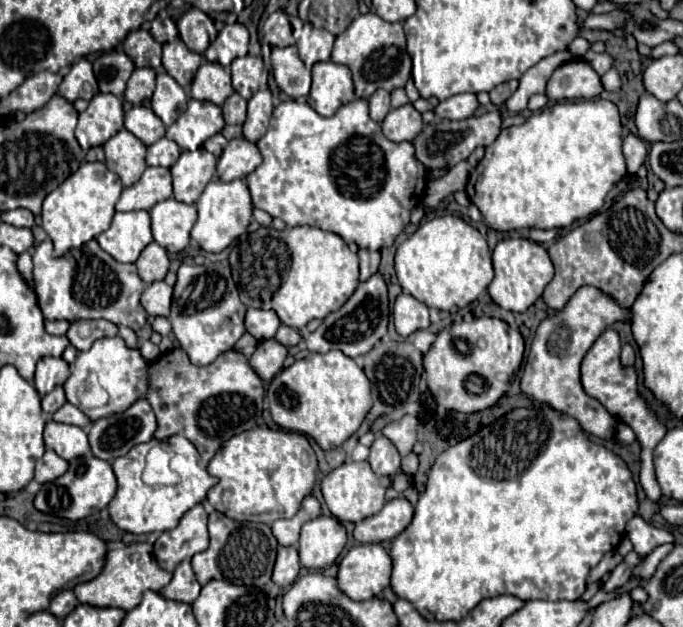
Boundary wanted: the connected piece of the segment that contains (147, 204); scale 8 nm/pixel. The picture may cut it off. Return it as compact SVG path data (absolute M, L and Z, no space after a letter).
M147 167L141 179L125 187L115 209L117 211L149 211L155 203L171 197L171 173L165 167Z

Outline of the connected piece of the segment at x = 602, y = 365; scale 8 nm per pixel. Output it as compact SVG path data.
M609 327L605 329L599 339L591 345L591 349L587 351L583 363L581 363L581 385L587 391L587 395L595 397L615 419L627 423L639 443L641 443L641 487L645 491L645 495L659 505L661 499L661 491L659 485L655 481L655 471L653 471L653 449L655 445L663 439L665 435L665 425L647 409L647 403L639 397L637 391L637 375L635 373L625 373L625 369L619 363L619 353L621 353L621 341L619 335Z

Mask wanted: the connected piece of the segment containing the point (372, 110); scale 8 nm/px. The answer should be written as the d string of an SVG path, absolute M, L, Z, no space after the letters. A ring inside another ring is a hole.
M379 89L379 91L375 91L375 95L369 97L369 115L371 115L371 119L381 123L385 119L385 115L389 113L389 109L391 109L391 103L389 103L389 93L387 91Z

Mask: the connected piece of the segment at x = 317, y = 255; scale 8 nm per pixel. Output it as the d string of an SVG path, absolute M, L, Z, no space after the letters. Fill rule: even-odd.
M293 227L275 231L275 237L283 239L291 253L291 271L283 285L273 295L273 311L281 323L289 327L305 327L311 319L323 319L331 311L337 311L355 291L359 283L357 255L345 245L345 241L329 231L317 227Z

